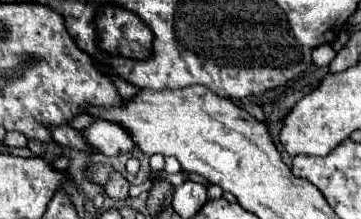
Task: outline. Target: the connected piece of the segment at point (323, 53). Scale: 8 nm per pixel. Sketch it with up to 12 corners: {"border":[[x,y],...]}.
{"border":[[330,44],[314,48],[314,64],[328,66],[336,52]]}

